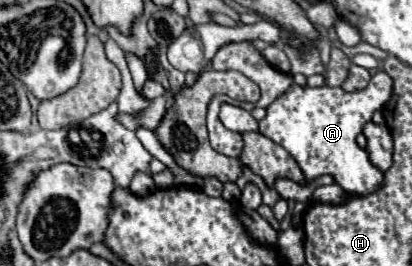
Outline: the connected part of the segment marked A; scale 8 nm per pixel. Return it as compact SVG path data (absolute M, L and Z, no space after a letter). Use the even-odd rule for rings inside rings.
M384 71L372 75L368 87L354 93L342 87L302 87L292 83L288 91L266 107L266 117L258 121L258 131L294 157L308 183L322 175L334 175L346 193L366 195L382 185L382 171L370 165L366 151L356 145L356 135L362 131L362 125L372 119L372 113L382 110L390 93L392 79Z

